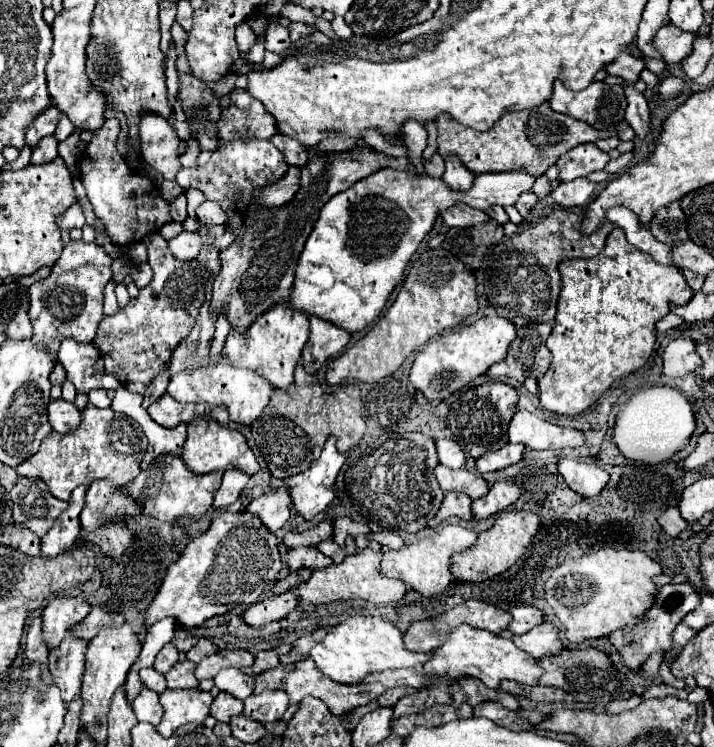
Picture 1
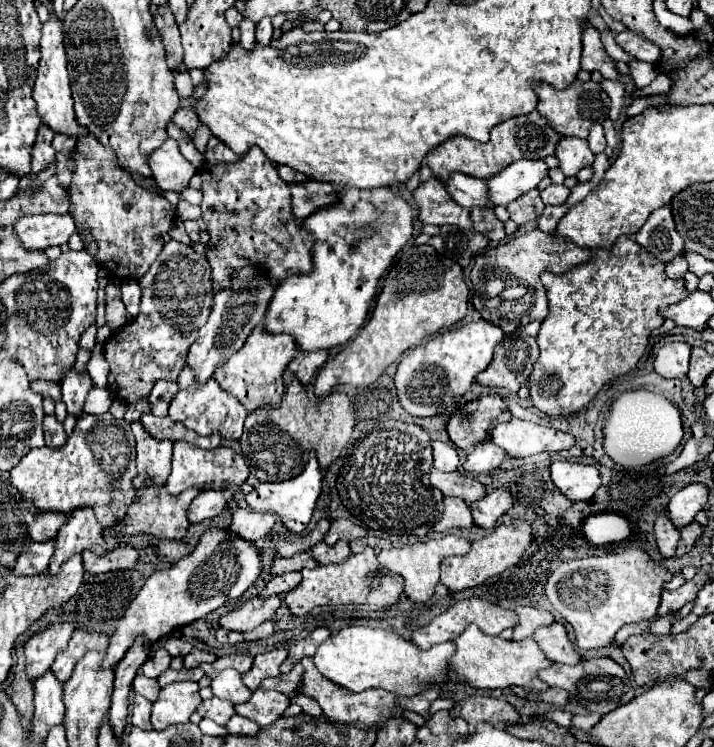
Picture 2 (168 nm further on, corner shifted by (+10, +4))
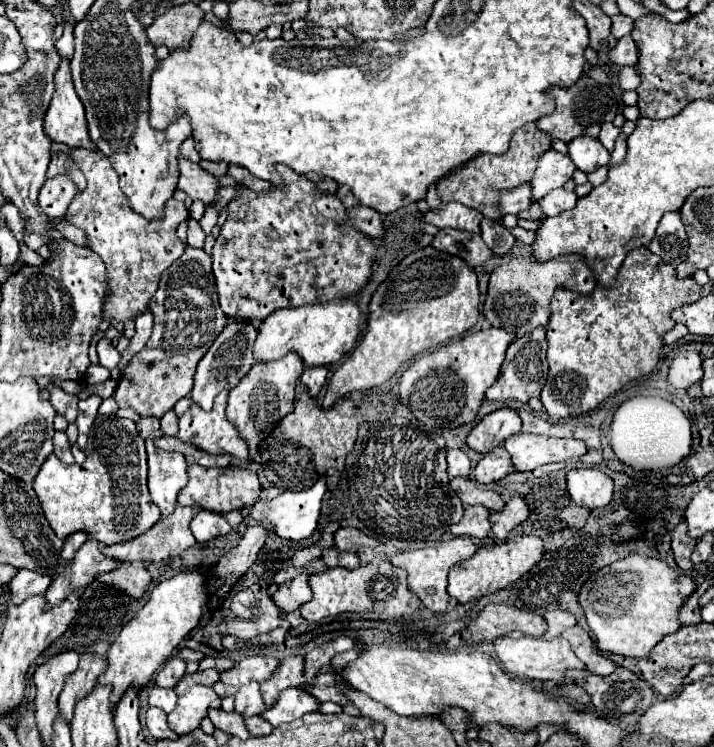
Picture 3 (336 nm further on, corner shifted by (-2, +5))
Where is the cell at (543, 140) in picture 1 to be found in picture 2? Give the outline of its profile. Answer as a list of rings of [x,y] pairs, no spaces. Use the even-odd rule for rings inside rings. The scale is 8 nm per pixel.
[[[530,112],[526,116],[510,118],[498,124],[496,128],[492,128],[488,144],[470,140],[464,136],[456,136],[446,140],[438,148],[434,148],[424,160],[426,160],[426,166],[432,170],[432,176],[438,178],[440,182],[448,182],[450,174],[454,172],[462,172],[472,178],[488,178],[488,176],[496,176],[496,172],[502,172],[508,164],[516,160],[522,160],[522,158],[542,160],[554,154],[558,140],[560,140],[560,134],[556,134],[538,112]]]

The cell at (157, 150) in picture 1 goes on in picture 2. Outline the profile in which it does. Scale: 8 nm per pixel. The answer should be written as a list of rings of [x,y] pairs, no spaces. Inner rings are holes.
[[[168,138],[164,146],[152,152],[148,164],[152,168],[152,176],[158,182],[158,186],[162,190],[172,190],[178,194],[188,188],[190,178],[196,174],[196,168],[180,154],[178,144],[172,138]]]

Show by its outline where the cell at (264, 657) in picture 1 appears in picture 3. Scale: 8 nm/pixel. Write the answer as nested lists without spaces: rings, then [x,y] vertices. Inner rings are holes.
[[[300,655],[286,657],[280,661],[280,665],[272,673],[272,677],[266,679],[264,683],[260,683],[260,693],[262,693],[268,707],[276,701],[276,695],[280,695],[282,689],[304,685],[302,667],[304,667],[304,657],[300,657]]]

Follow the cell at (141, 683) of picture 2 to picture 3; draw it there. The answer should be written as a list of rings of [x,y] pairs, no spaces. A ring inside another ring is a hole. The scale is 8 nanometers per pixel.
[[[154,685],[150,689],[150,705],[160,707],[162,711],[170,713],[176,707],[176,693],[174,693],[174,689],[164,689],[164,687]]]

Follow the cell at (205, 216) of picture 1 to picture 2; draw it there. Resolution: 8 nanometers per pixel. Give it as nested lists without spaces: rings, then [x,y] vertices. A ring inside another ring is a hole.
[[[180,198],[178,202],[178,218],[180,220],[198,220],[200,218],[200,206],[192,206],[186,200]]]

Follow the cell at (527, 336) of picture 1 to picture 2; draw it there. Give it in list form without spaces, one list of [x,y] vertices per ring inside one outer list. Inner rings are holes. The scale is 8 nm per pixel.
[[[530,322],[496,344],[490,366],[476,376],[476,382],[492,388],[508,388],[512,394],[518,394],[538,360],[538,330],[540,322]]]

